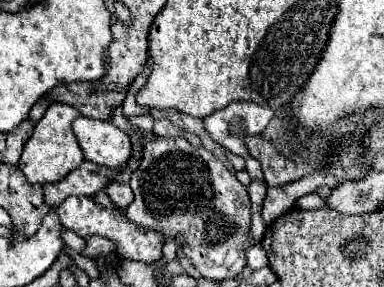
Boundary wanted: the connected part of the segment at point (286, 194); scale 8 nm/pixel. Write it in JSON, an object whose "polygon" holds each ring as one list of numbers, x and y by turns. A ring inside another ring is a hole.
{"polygon":[[314,173,310,177,302,177,298,181,292,181,288,185,282,187,268,187,268,195,262,203,262,211,260,217,266,225,270,225,272,221,276,221,276,217,280,217,280,213,288,213,288,209,294,207,294,201,306,193,314,193,316,187,320,185,328,185,328,187,336,187,338,181,330,175,330,173]]}

